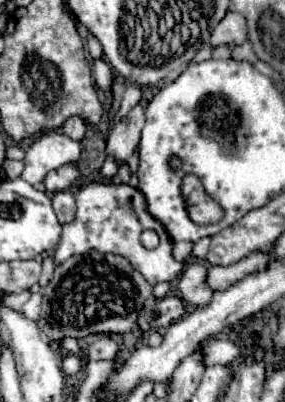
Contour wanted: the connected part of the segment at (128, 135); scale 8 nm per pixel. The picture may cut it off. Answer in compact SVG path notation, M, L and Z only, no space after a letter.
M137 104L125 118L121 118L113 126L107 138L107 156L113 156L119 164L127 162L139 146L143 126L145 126L145 108Z

